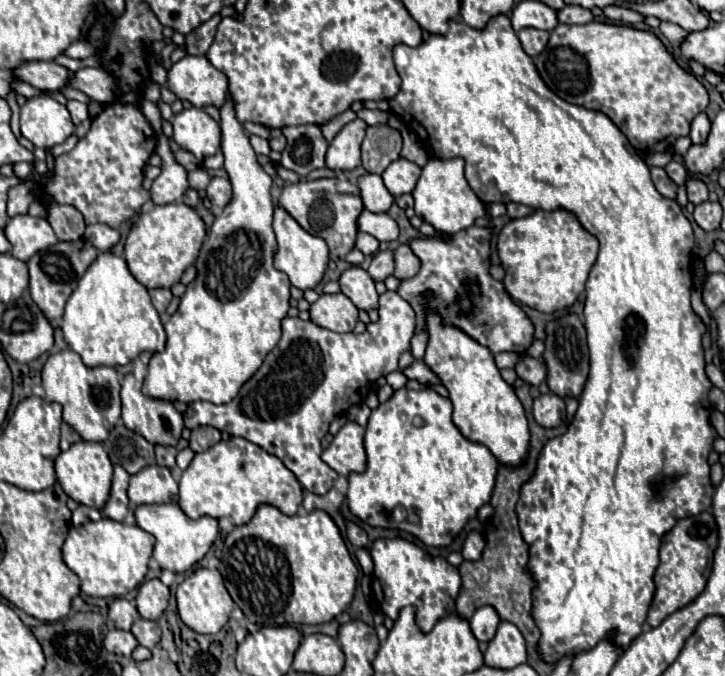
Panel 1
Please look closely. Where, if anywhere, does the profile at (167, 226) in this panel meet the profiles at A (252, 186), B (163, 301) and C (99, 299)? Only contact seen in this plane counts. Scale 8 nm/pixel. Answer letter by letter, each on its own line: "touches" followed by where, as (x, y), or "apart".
A: touches (201, 247)
B: touches (159, 287)
C: touches (134, 275)

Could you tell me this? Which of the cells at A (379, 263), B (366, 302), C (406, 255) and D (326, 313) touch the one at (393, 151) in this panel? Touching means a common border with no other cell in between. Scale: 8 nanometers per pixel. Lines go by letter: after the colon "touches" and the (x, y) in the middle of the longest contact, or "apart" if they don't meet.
A: apart
B: apart
C: apart
D: apart

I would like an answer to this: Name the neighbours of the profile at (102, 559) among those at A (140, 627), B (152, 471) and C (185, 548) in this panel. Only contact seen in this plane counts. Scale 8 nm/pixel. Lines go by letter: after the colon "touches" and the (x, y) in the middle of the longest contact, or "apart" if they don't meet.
A: apart
B: apart
C: touches (148, 533)

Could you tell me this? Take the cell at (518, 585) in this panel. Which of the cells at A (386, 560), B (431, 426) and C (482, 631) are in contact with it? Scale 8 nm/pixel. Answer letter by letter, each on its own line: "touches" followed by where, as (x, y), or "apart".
A: touches (460, 589)
B: touches (494, 484)
C: touches (492, 607)

